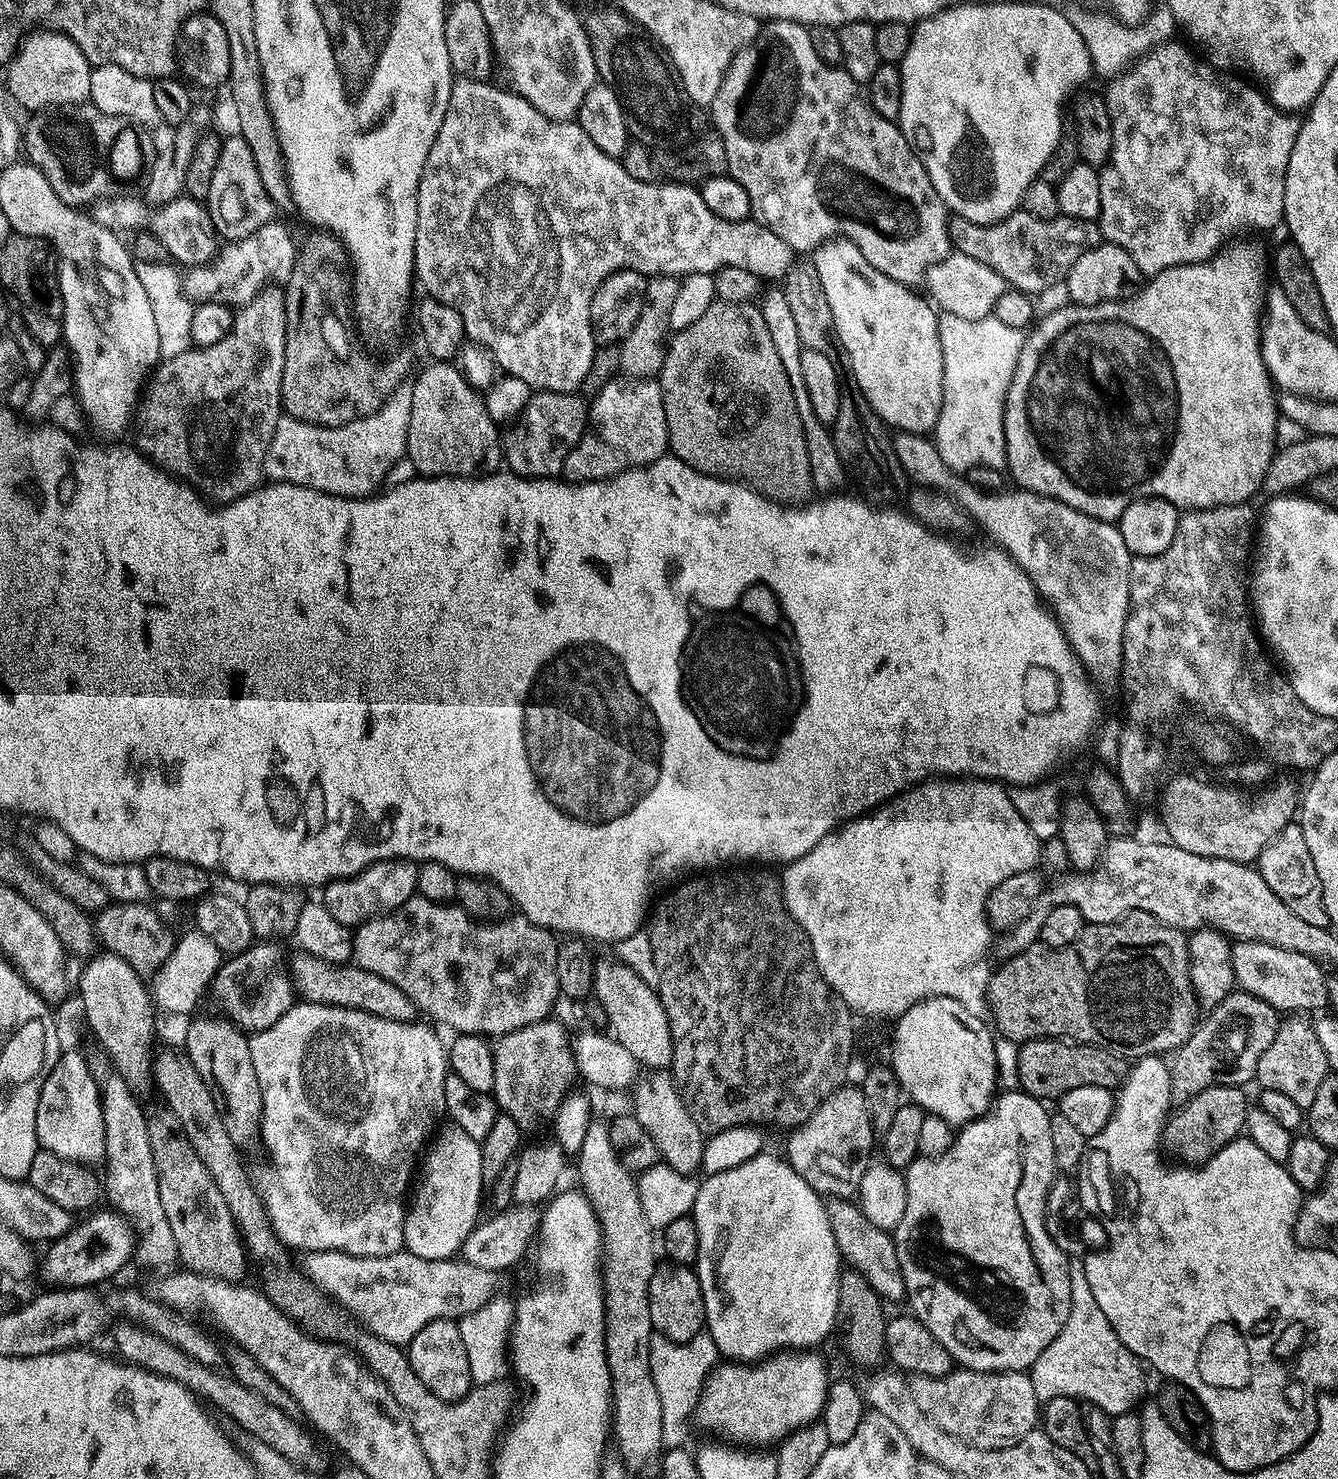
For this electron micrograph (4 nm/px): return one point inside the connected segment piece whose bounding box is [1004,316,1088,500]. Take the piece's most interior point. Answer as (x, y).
(1029, 463)

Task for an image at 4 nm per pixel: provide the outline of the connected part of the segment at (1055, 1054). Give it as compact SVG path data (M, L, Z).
M1049 1038L1023 1041L1019 1049L1016 1075L1019 1087L1041 1102L1055 1101L1070 1090L1078 1090L1078 1086L1115 1089L1126 1072L1125 1061L1117 1053L1097 1044L1077 1044L1063 1038Z

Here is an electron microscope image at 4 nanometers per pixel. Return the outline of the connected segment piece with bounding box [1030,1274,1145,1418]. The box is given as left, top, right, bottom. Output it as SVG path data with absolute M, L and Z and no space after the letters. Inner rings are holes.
M1073 1274L1070 1278L1070 1318L1066 1318L1066 1326L1062 1326L1058 1338L1054 1338L1054 1342L1042 1350L1030 1369L1036 1397L1046 1402L1050 1398L1070 1396L1098 1406L1109 1418L1120 1416L1123 1412L1133 1411L1141 1403L1140 1395L1144 1392L1143 1367L1141 1357L1135 1356L1120 1341L1118 1334L1114 1334L1114 1326L1106 1322L1106 1314L1098 1307L1098 1302L1094 1302L1094 1294L1090 1294L1090 1282L1086 1282L1082 1274Z

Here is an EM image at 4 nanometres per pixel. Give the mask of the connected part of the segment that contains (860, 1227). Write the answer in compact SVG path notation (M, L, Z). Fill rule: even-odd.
M832 1198L826 1204L830 1218L830 1230L834 1230L834 1242L838 1246L843 1263L853 1272L860 1272L874 1286L874 1290L885 1301L903 1301L906 1282L902 1278L902 1266L898 1262L896 1242L879 1228L873 1217L860 1209L859 1203L848 1198Z

